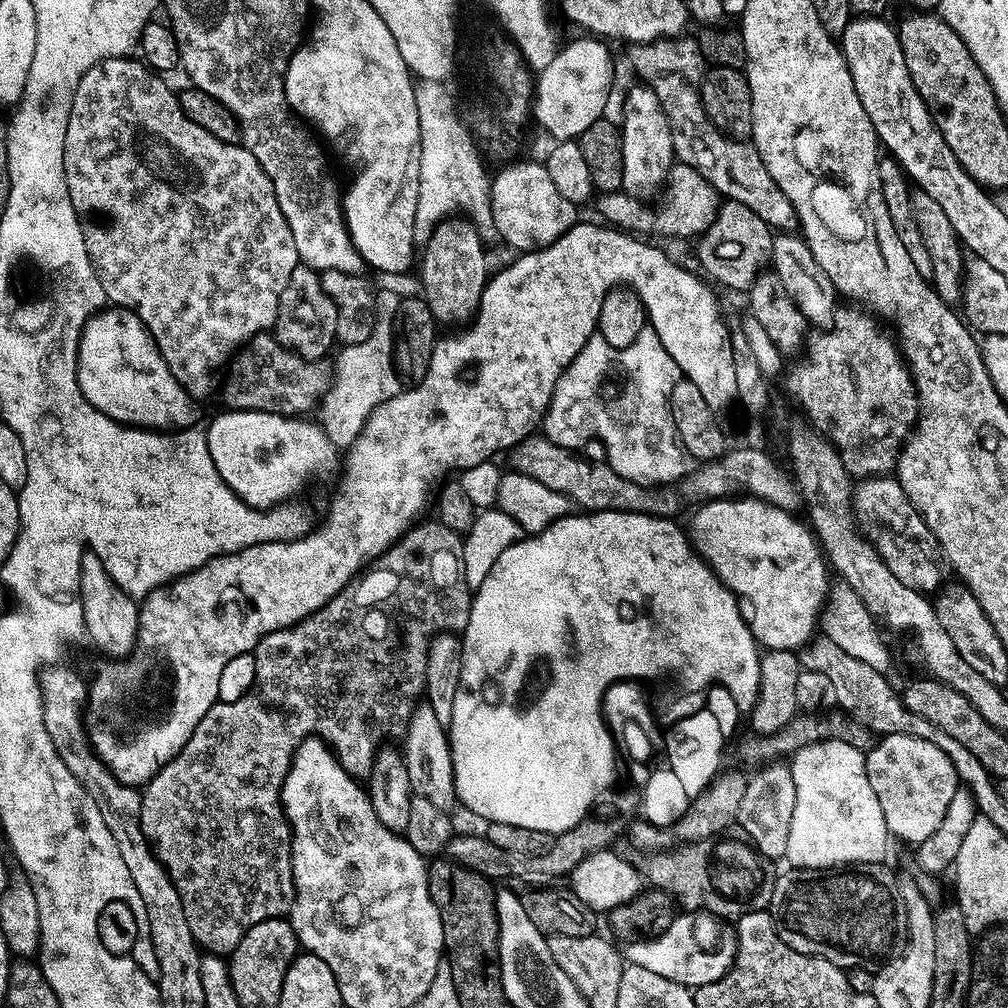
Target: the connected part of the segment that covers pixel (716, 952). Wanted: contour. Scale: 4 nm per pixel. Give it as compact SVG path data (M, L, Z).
M684 910L675 916L661 936L633 940L627 946L629 948L623 949L622 952L623 959L627 963L645 967L651 973L661 975L662 978L673 980L688 989L695 990L710 982L718 982L732 969L732 963L736 960L736 929L721 917L713 916L711 912Z

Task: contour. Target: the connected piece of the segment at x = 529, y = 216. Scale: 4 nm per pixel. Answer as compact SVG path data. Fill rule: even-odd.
M509 163L491 177L492 223L516 250L539 250L559 240L577 223L577 205L570 203L558 192L547 167L540 164Z

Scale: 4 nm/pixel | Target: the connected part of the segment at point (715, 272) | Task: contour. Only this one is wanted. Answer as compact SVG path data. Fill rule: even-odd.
M728 202L719 209L715 232L717 244L712 240L704 240L700 244L700 260L704 263L705 270L713 276L713 281L721 280L728 288L751 288L757 276L761 275L763 268L760 267L767 260L769 263L773 259L773 229L746 205Z

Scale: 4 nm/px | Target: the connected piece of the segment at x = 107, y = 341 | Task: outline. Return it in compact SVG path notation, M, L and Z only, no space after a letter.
M108 306L97 316L89 315L80 335L78 361L80 386L85 398L110 419L149 430L188 428L195 422L193 393L164 359L156 339L136 312Z

